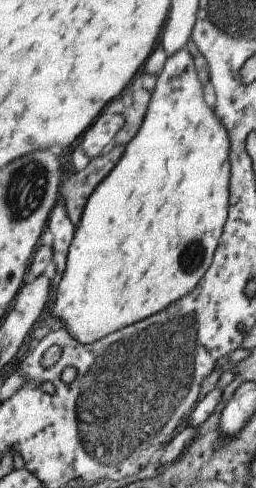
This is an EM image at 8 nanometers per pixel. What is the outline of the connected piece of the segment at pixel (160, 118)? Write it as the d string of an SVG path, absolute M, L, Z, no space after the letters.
M187 47L170 56L158 76L139 132L86 202L55 294L53 316L57 324L61 322L84 345L145 320L193 292L211 266L227 220L229 134L214 109L205 103Z

